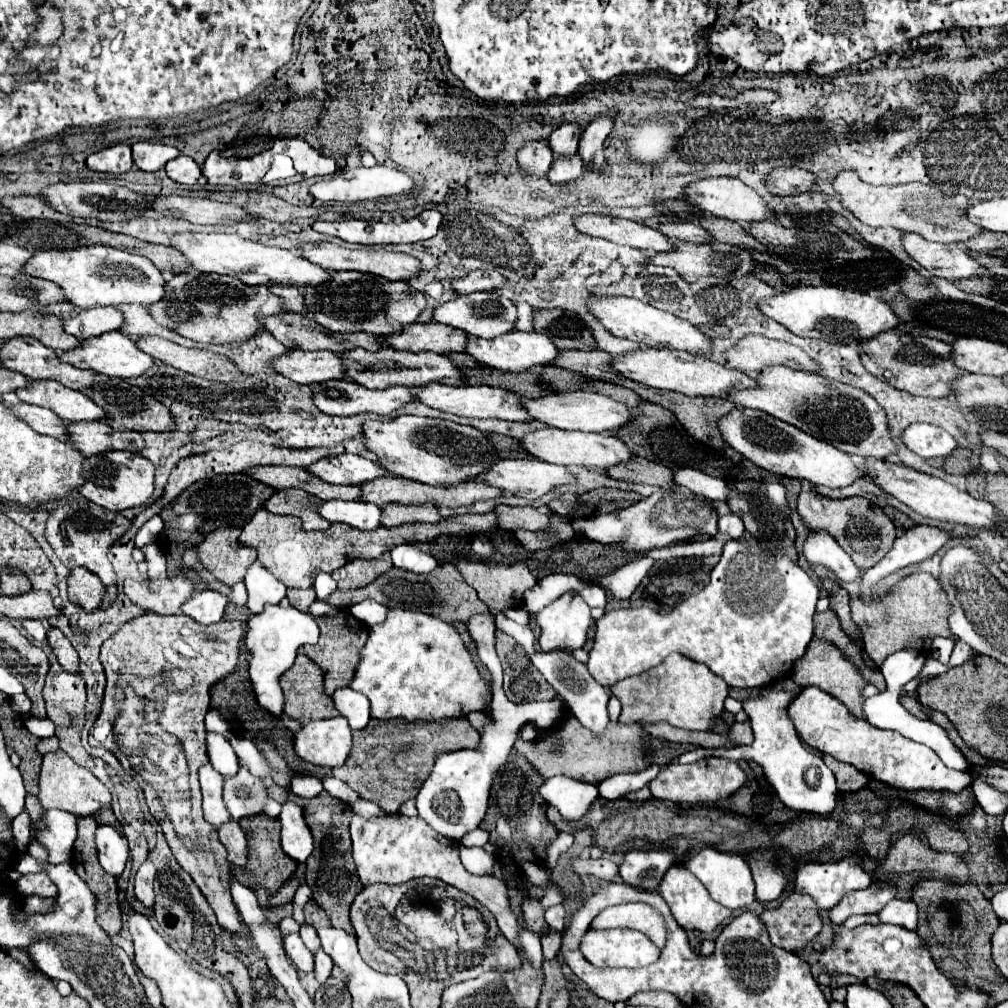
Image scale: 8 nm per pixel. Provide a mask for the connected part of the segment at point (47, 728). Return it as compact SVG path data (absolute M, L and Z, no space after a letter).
M26 717L24 719L26 729L30 733L34 733L36 737L44 739L44 737L54 737L56 735L56 725L50 719L36 719L36 717Z

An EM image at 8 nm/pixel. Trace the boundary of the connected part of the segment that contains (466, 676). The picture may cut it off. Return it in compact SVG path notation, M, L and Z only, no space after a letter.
M390 609L384 623L372 625L368 629L368 641L360 655L360 665L356 667L350 689L362 693L370 701L370 715L374 719L394 719L402 717L406 721L436 721L446 717L466 717L472 711L482 711L488 703L488 685L480 677L472 653L464 645L460 633L426 613L408 609Z

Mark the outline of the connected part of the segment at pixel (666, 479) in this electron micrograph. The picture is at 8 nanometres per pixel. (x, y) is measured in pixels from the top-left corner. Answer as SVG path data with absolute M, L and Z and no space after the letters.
M636 457L636 459L632 459L632 463L626 463L626 465L620 465L620 467L610 467L608 475L612 479L618 479L618 481L656 485L656 487L662 487L662 489L674 485L672 469L668 469L660 463L652 463L644 457Z

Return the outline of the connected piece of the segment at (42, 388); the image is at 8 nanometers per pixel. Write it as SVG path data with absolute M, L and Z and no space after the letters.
M34 381L16 393L24 403L46 407L64 421L104 421L106 409L94 403L88 395L68 389L56 381Z

